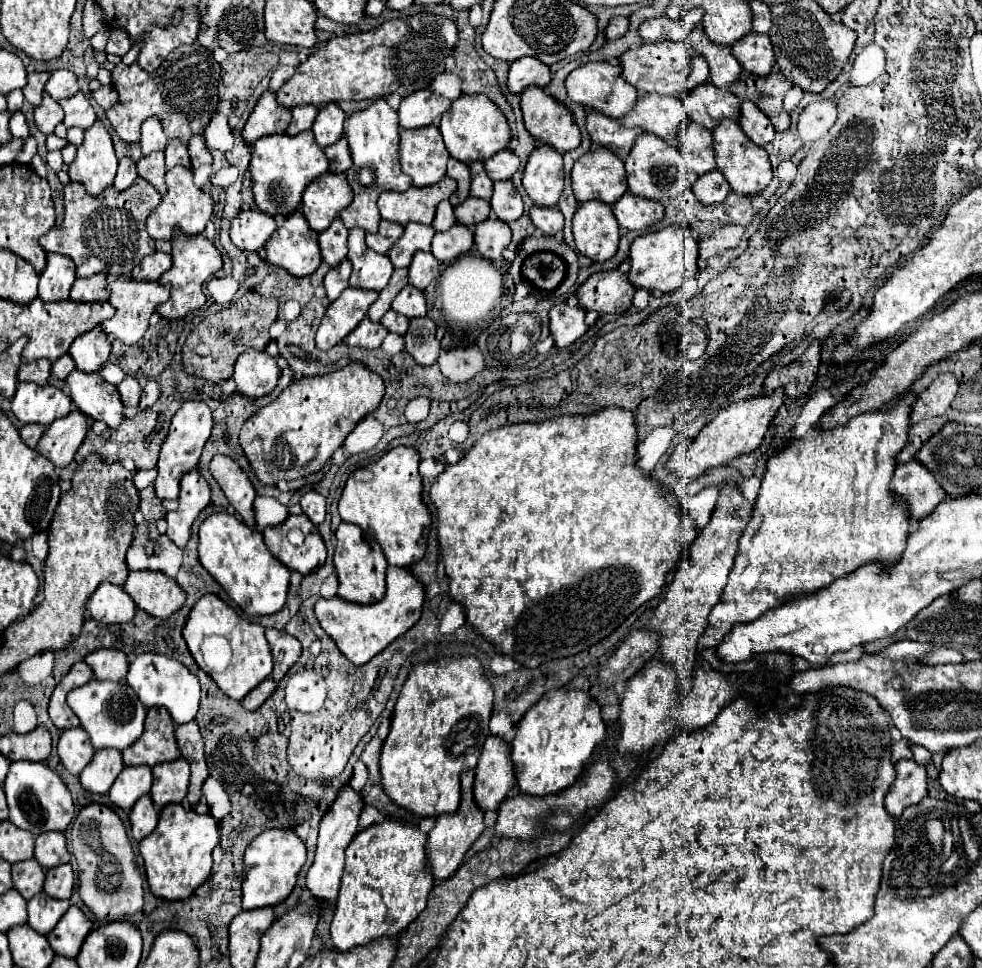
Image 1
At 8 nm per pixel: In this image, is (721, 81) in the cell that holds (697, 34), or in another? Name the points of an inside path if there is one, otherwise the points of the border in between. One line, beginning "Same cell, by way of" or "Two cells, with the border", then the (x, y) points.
Same cell, by way of (698, 45), (711, 58)

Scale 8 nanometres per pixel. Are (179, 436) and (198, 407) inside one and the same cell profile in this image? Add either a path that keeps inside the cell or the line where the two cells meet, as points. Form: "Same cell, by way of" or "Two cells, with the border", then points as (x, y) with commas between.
Same cell, by way of (189, 423)

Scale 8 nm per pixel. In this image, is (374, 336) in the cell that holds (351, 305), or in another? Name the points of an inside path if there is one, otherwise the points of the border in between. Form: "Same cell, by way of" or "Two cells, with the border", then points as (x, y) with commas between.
Two cells, with the border (344, 340), (354, 329), (356, 329), (358, 323), (360, 323), (360, 321), (362, 321), (362, 319), (364, 319), (364, 317), (367, 316)

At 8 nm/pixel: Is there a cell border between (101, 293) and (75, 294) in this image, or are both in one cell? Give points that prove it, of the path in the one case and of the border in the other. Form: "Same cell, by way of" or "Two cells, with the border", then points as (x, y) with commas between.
Same cell, by way of (79, 290)

